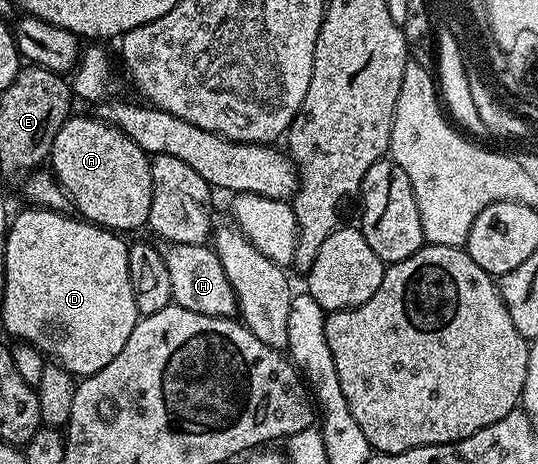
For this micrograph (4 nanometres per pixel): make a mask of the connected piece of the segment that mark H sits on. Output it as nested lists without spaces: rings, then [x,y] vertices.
[[[164,243],[159,246],[162,259],[166,259],[166,271],[170,271],[172,299],[186,311],[198,311],[198,315],[235,318],[238,313],[234,287],[222,271],[222,263],[211,244]]]

